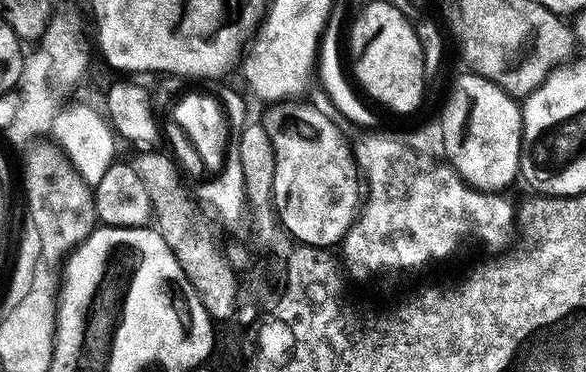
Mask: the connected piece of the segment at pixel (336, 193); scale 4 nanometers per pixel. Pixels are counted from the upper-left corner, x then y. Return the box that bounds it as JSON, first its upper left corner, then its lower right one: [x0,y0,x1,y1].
[262,101,362,248]

